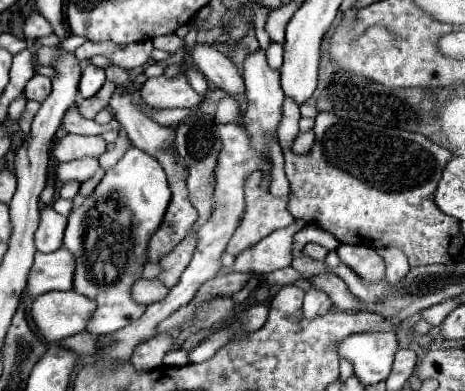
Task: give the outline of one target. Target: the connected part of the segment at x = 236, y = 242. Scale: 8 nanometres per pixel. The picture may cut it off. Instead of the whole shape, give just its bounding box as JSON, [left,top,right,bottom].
[227,173,293,255]

